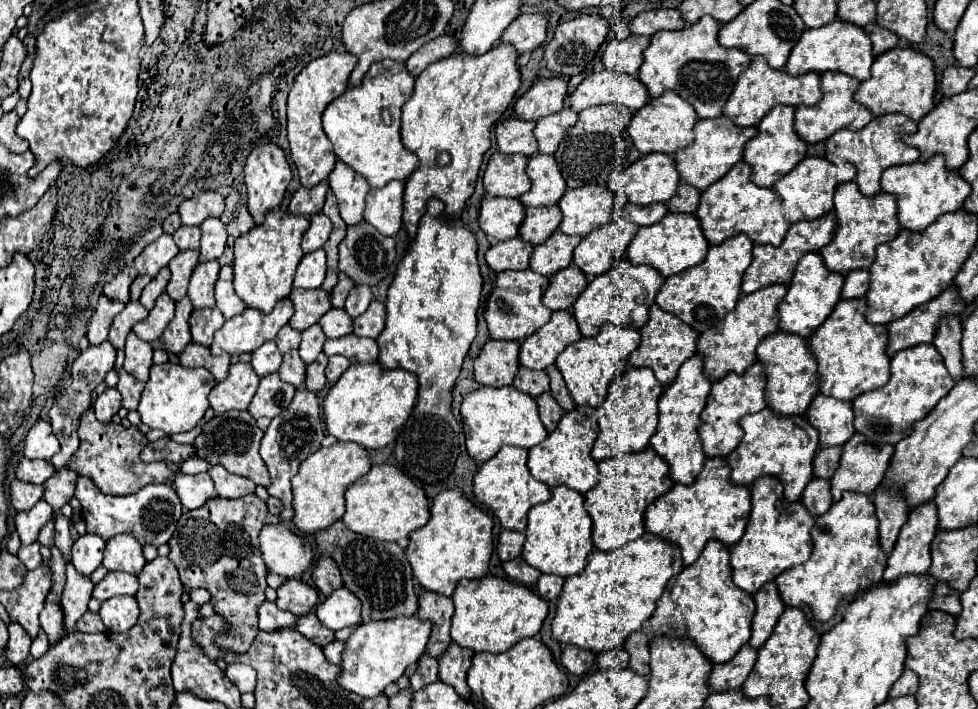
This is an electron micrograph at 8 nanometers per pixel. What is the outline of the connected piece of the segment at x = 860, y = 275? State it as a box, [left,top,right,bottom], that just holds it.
[842,270,870,298]

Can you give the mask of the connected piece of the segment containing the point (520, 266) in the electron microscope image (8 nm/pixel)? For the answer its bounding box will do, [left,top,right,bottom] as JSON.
[486,236,534,272]

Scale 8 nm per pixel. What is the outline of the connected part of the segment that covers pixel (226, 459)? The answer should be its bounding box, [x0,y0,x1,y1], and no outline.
[194,410,270,486]

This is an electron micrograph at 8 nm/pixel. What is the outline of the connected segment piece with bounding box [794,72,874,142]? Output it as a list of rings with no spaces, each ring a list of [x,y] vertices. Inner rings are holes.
[[[824,72],[822,74],[822,100],[818,102],[818,106],[798,106],[796,108],[796,132],[802,140],[806,142],[820,142],[830,138],[836,130],[840,128],[848,128],[848,130],[858,130],[864,128],[874,116],[868,108],[864,108],[862,104],[858,104],[854,100],[854,92],[858,90],[860,80],[846,76],[842,72]]]

